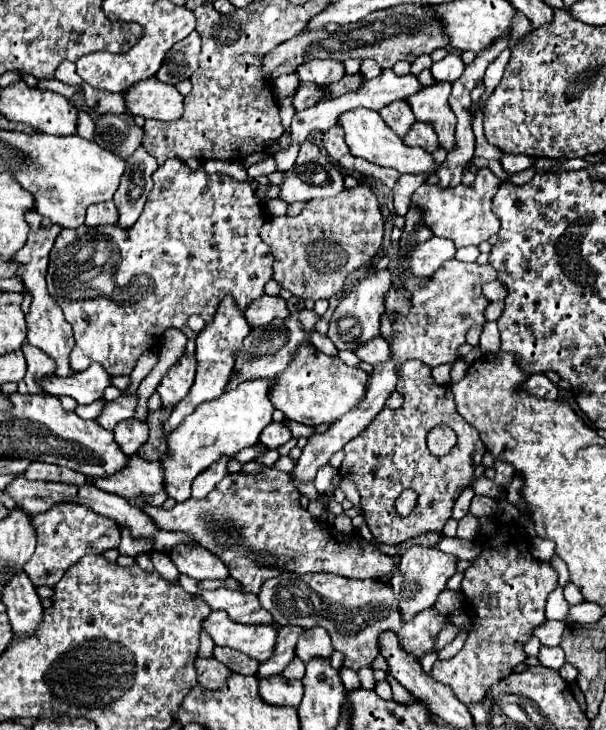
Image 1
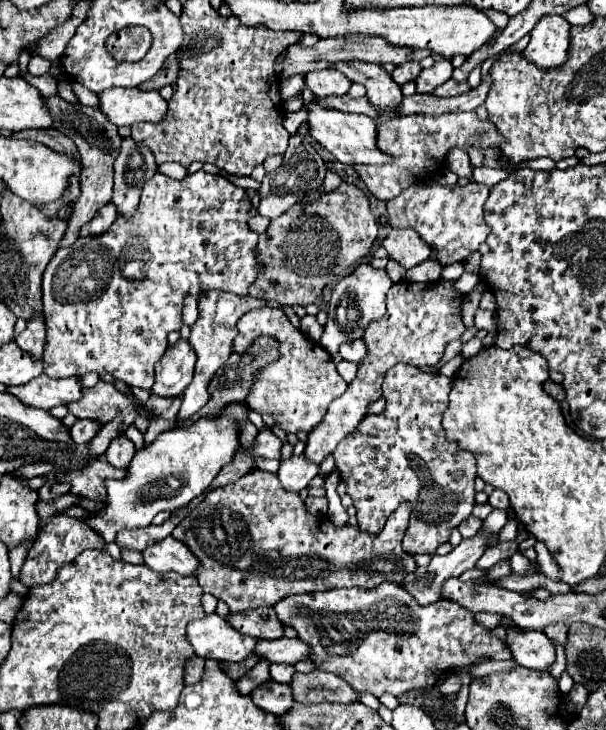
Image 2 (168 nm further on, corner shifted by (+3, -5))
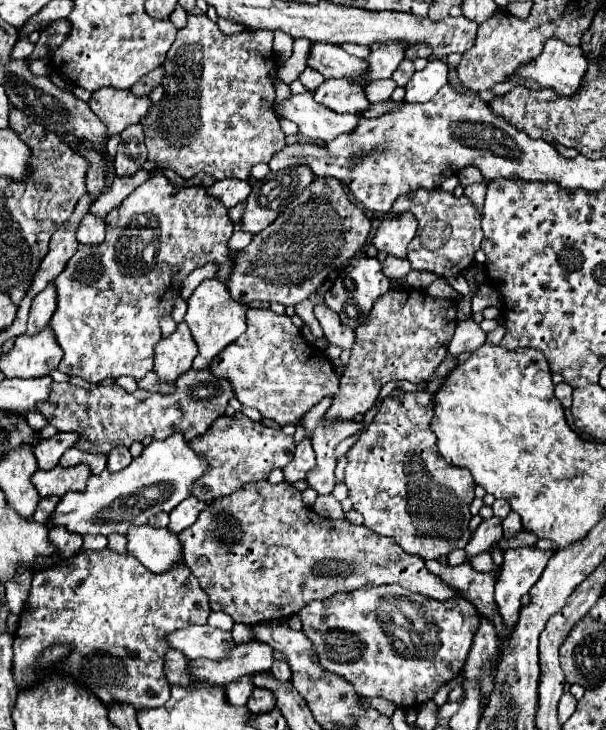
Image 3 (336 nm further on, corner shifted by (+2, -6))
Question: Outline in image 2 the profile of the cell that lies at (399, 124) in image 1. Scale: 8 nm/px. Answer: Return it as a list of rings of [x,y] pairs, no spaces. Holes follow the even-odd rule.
[[[338,61],[338,63],[332,65],[332,69],[334,69],[334,71],[340,71],[340,73],[342,73],[344,77],[348,77],[352,83],[362,83],[362,85],[366,87],[366,91],[368,91],[366,97],[372,101],[372,105],[376,105],[376,109],[378,109],[378,113],[380,113],[380,117],[376,119],[376,123],[388,121],[388,119],[392,119],[394,115],[398,115],[398,113],[396,113],[396,105],[400,105],[400,97],[402,97],[400,85],[396,85],[396,83],[392,81],[392,77],[390,77],[380,65],[376,65],[376,63],[364,63],[364,61]]]

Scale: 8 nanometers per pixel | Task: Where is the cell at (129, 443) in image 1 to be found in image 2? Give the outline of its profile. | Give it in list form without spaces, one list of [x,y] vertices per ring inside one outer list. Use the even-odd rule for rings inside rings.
[[[116,437],[116,439],[112,439],[112,443],[110,443],[110,447],[106,449],[104,455],[106,455],[106,461],[112,467],[126,469],[130,465],[134,453],[136,453],[136,449],[134,449],[134,445],[128,437]]]

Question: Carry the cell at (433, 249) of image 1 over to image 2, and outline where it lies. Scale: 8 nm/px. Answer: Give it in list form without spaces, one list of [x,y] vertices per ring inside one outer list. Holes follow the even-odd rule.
[[[392,229],[382,239],[382,247],[388,251],[388,259],[398,261],[406,269],[412,269],[430,257],[430,247],[414,229]]]

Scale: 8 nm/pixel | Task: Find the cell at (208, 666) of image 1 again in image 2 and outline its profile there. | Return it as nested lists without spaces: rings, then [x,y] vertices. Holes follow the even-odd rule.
[[[196,655],[190,657],[186,661],[186,667],[184,667],[184,683],[186,685],[192,685],[192,683],[200,681],[202,673],[204,673],[204,659],[202,657],[196,657]]]

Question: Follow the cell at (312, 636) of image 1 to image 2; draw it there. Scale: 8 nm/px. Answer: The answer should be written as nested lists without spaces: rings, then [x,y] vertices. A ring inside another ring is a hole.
[[[282,637],[282,639],[276,639],[276,641],[260,639],[256,643],[254,653],[260,659],[266,659],[268,663],[294,665],[302,659],[308,659],[308,645],[304,645],[304,641],[300,641],[300,639],[288,639],[288,637]]]

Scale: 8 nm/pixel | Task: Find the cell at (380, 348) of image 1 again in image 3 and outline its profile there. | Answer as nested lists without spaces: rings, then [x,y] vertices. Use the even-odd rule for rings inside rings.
[[[317,304],[315,306],[315,318],[319,320],[319,324],[323,328],[323,334],[331,344],[339,346],[341,350],[351,350],[353,348],[355,332],[349,330],[347,326],[343,326],[339,316],[333,310],[329,310],[325,304]]]

